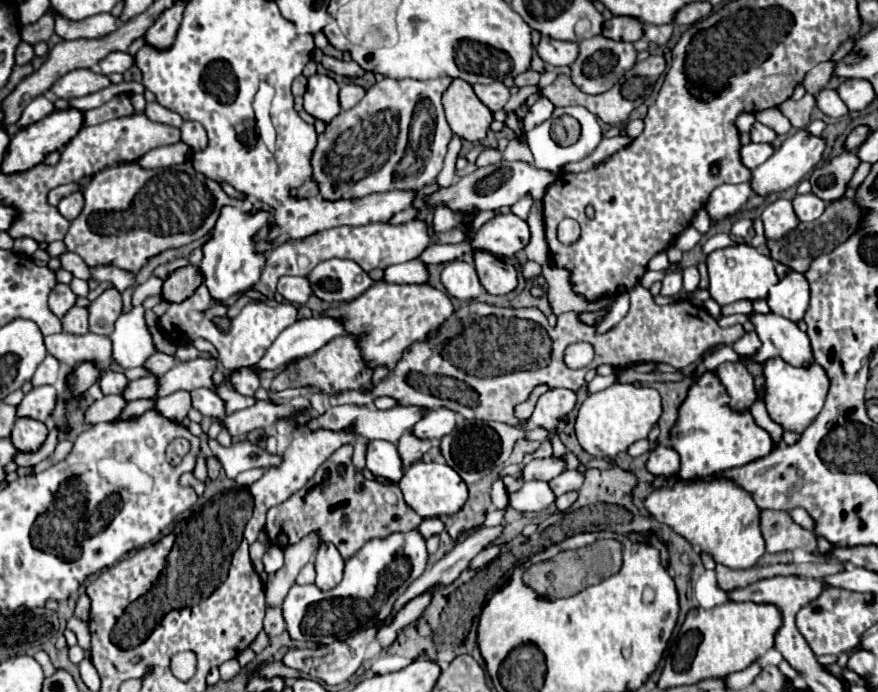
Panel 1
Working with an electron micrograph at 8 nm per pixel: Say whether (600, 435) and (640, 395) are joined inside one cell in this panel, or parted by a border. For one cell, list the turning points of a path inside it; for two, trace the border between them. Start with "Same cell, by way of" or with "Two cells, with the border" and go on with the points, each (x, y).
Same cell, by way of (620, 412)

